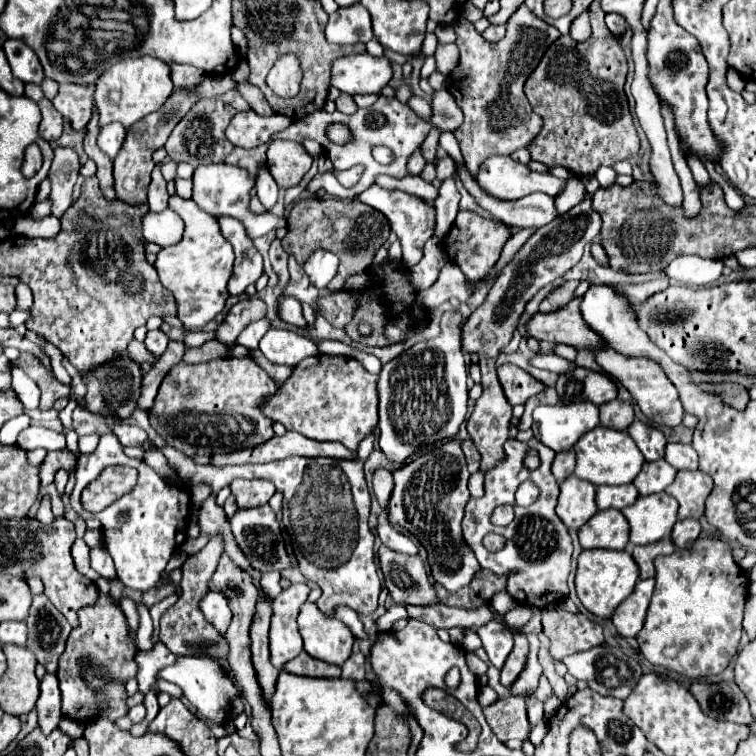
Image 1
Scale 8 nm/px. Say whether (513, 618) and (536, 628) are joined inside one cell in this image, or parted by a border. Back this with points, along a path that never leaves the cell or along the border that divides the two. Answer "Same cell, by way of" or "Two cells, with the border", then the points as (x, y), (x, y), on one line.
Two cells, with the border (518, 630), (519, 627), (523, 627), (524, 625), (526, 625), (528, 621), (532, 618), (533, 613), (531, 608)

